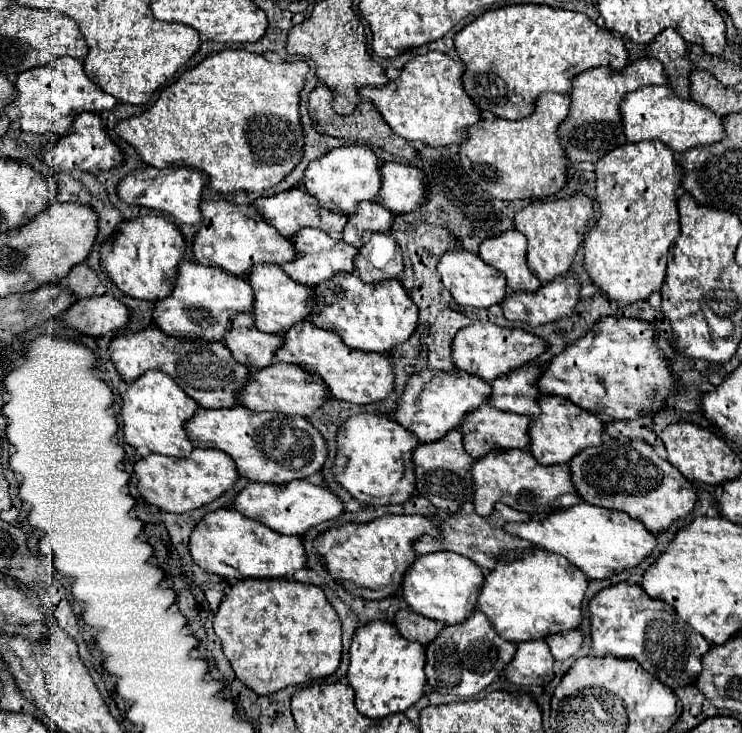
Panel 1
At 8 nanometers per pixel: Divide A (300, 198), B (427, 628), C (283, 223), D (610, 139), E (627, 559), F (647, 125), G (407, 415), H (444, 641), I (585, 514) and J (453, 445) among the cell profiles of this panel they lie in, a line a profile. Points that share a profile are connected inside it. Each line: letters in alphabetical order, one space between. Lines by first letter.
A C
B
D
E I
F
G
H
J

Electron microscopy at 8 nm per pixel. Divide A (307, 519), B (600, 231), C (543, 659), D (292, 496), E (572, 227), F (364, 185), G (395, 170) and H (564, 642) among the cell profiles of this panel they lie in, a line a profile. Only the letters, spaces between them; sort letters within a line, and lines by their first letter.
A D
B
C
E
F
G
H

